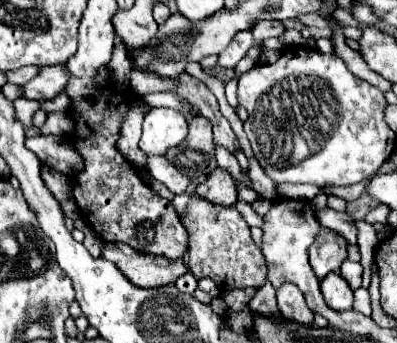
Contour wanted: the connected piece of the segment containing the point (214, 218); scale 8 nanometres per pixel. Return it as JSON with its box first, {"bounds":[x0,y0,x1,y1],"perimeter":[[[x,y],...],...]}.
{"bounds":[181,194,265,292],"perimeter":[[[193,194],[181,222],[189,232],[189,268],[197,280],[207,276],[221,292],[235,288],[259,288],[265,284],[265,258],[255,246],[251,230],[235,206],[213,206]]]}

